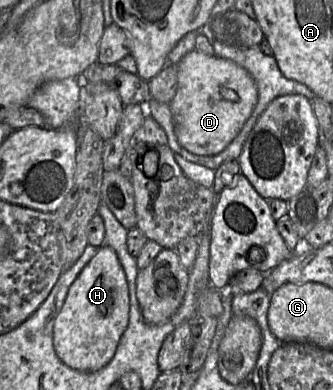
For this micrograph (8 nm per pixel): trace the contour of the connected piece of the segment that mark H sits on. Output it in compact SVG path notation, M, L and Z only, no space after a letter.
M102 245L71 284L56 317L53 346L58 358L80 372L95 372L114 357L129 322L130 298L126 274L115 251Z

